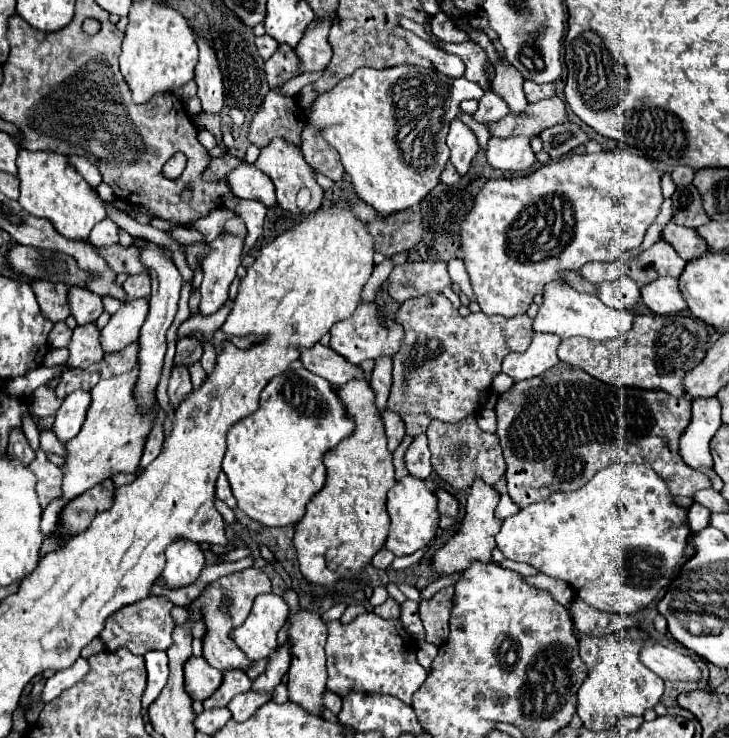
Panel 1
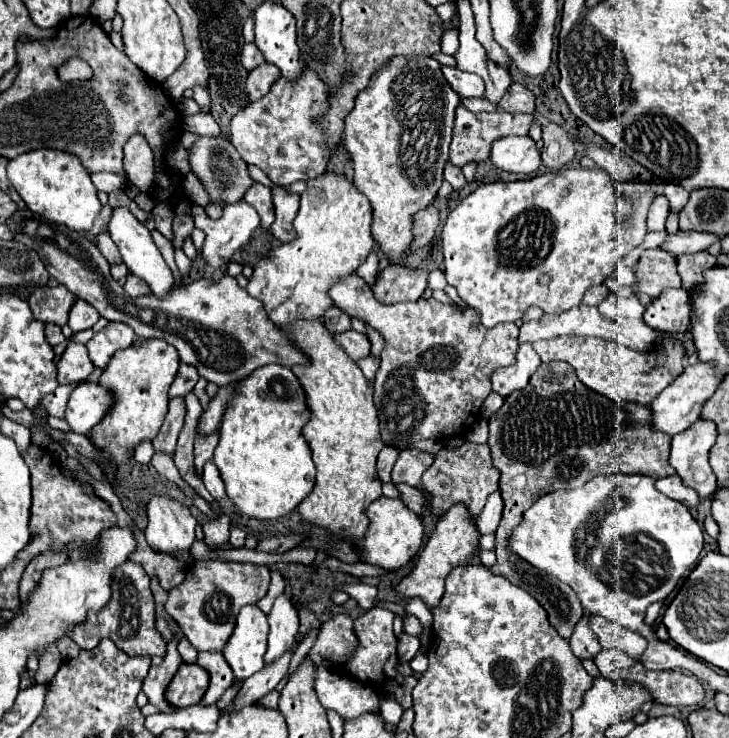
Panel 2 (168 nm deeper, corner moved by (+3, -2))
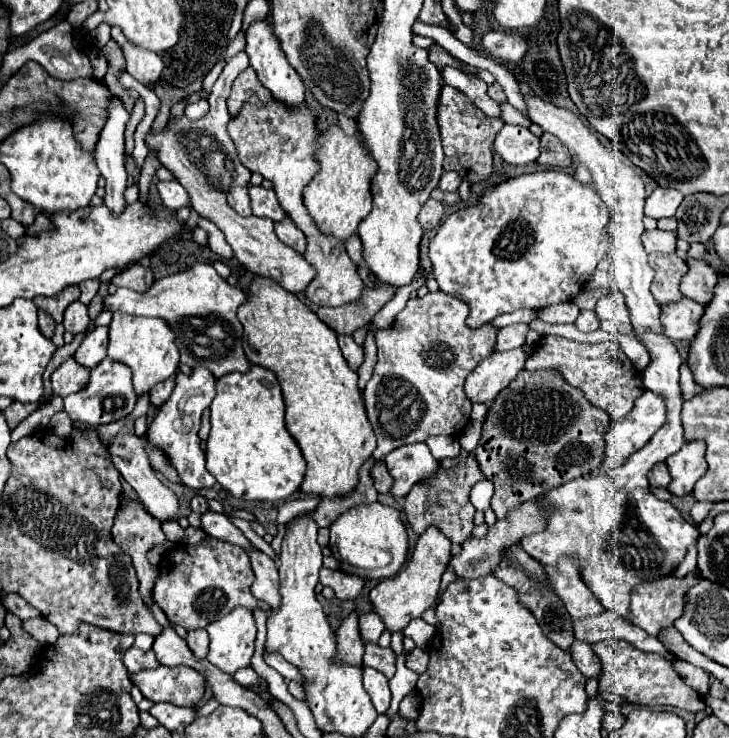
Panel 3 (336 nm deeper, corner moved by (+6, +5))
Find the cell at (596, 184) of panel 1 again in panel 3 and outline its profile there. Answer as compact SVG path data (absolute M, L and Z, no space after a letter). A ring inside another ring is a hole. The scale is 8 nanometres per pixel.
M539 170L509 178L485 188L477 204L465 206L445 218L429 244L433 276L443 292L461 298L471 308L467 318L471 328L479 328L519 308L539 310L551 304L571 302L609 250L605 226L607 206L603 206L593 186L579 182L575 176L561 170Z

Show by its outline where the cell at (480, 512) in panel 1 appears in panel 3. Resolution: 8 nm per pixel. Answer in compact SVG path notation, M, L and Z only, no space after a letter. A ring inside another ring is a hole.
M429 526L417 540L415 550L411 552L409 564L405 564L393 578L381 580L373 590L371 590L371 602L373 610L383 618L385 628L391 632L403 630L413 618L421 618L421 614L427 608L433 608L437 604L437 594L439 594L439 582L445 572L445 566L449 566L451 560L451 540L445 538L441 530L435 530L435 526Z

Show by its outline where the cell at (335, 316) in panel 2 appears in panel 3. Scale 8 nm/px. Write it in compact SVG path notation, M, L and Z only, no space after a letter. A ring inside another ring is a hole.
M377 282L377 286L365 288L361 300L339 308L319 308L317 316L337 334L353 334L357 328L367 326L369 320L395 296L395 292L395 286Z

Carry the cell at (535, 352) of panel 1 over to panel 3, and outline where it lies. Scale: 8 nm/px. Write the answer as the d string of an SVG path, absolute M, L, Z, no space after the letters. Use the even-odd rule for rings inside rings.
M523 348L493 352L469 374L465 392L471 402L493 402L495 396L523 370L527 354Z

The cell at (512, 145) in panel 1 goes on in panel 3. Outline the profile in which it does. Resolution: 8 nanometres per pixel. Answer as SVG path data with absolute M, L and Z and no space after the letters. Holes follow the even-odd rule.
M505 124L495 138L495 152L507 164L529 164L539 158L539 138L529 128Z

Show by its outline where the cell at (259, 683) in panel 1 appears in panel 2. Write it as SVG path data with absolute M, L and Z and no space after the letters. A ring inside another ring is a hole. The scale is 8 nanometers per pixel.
M282 593L274 599L272 611L268 613L268 651L266 663L280 657L284 651L294 647L294 639L298 633L298 615L292 601Z

